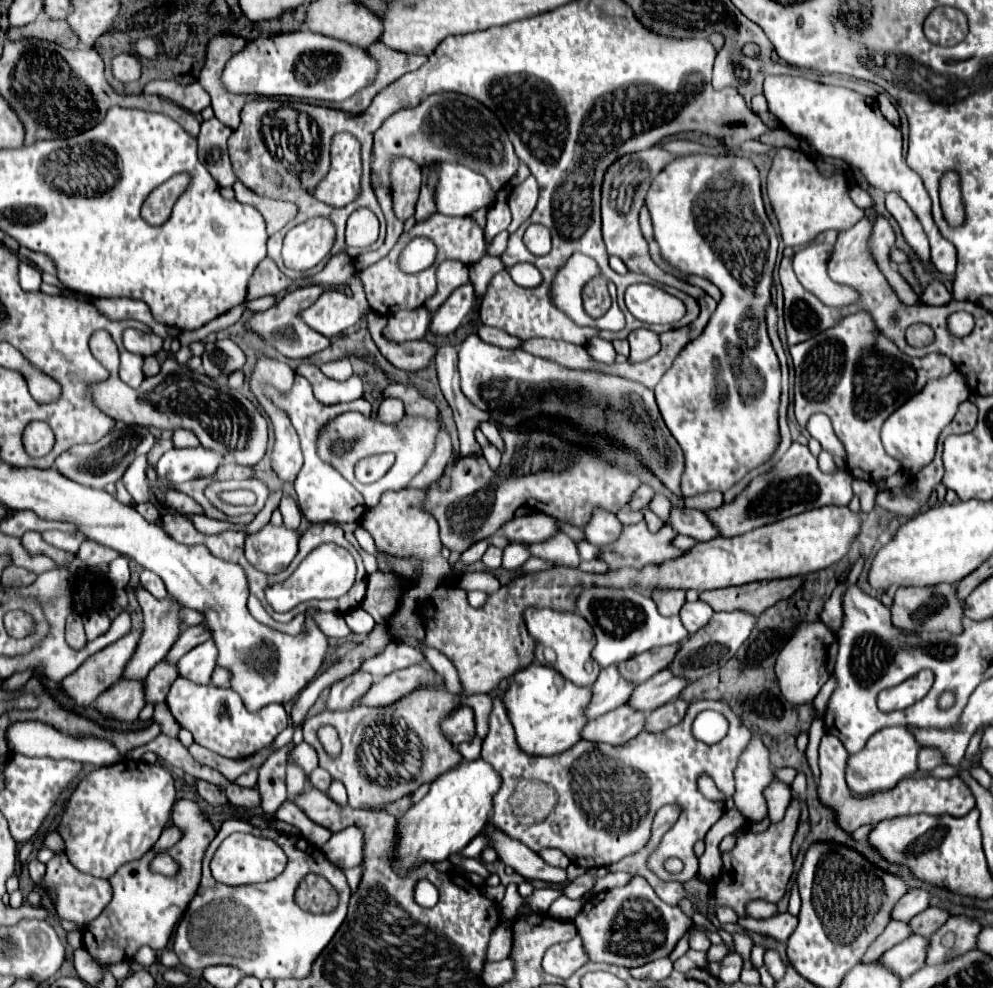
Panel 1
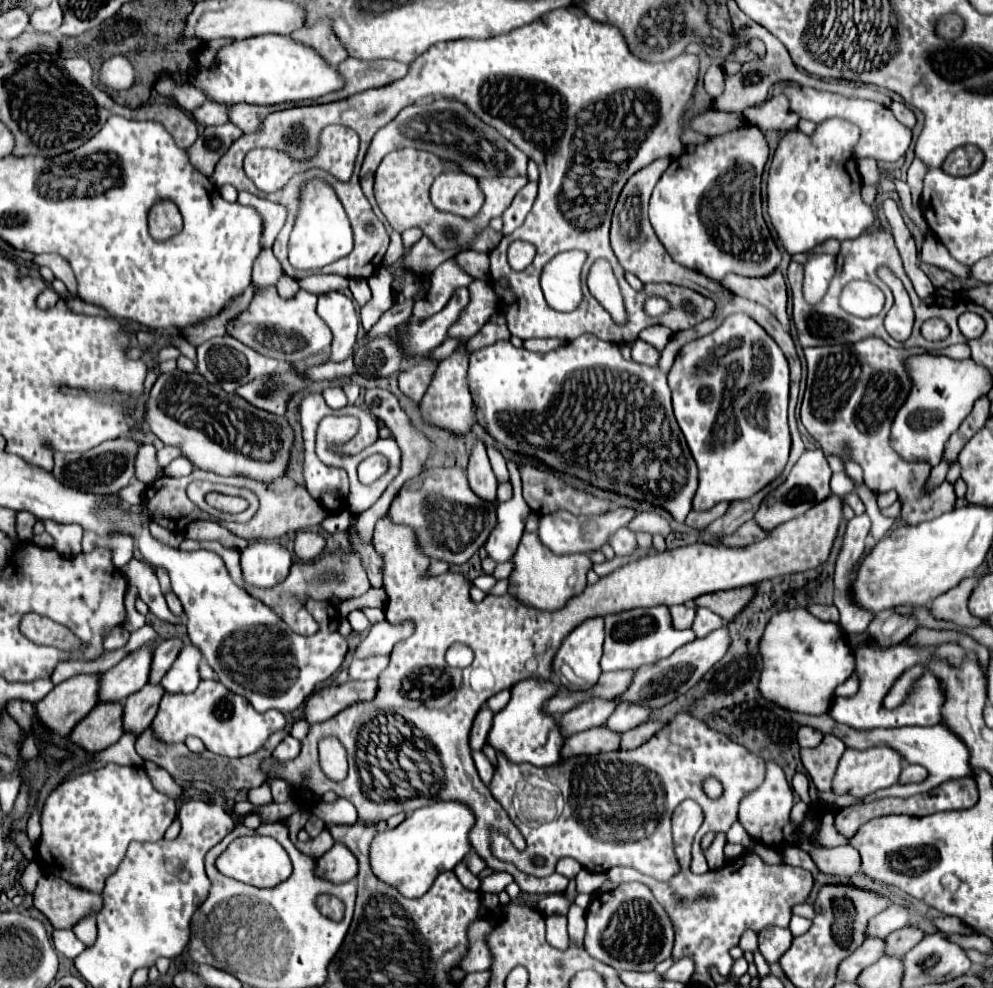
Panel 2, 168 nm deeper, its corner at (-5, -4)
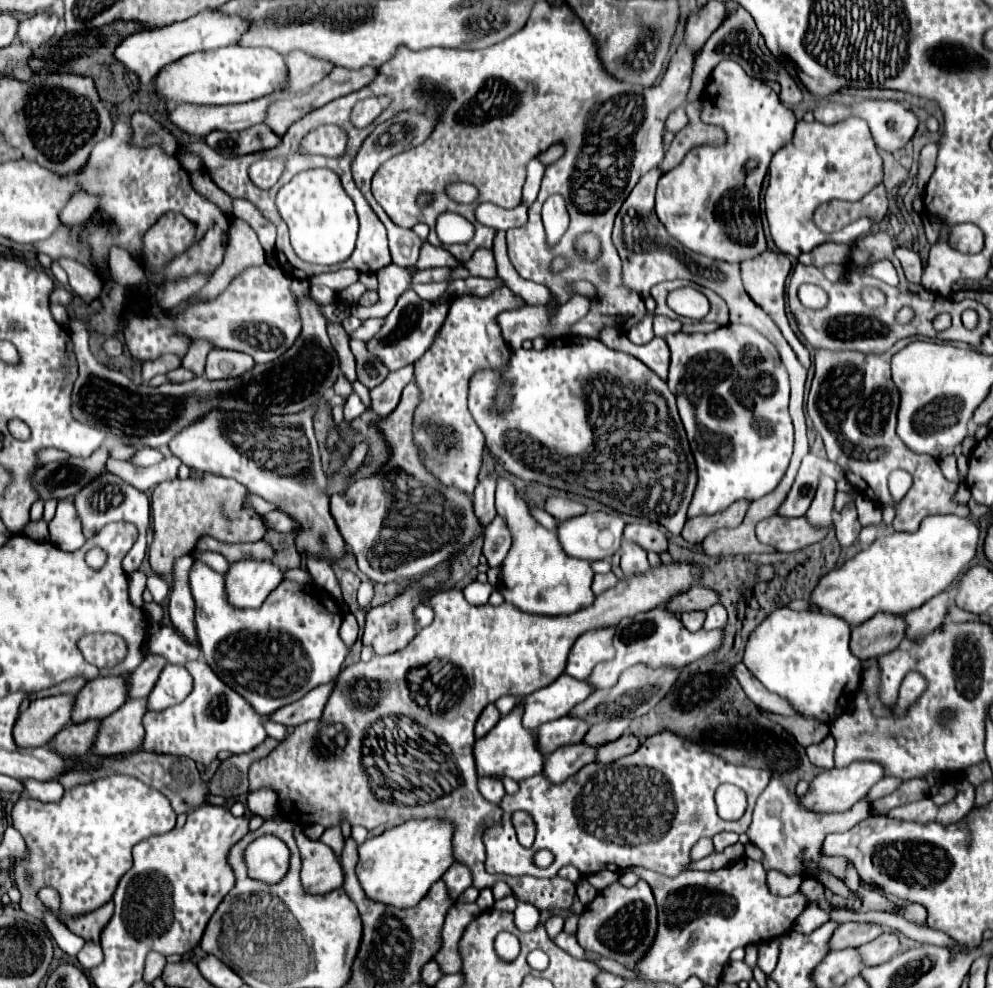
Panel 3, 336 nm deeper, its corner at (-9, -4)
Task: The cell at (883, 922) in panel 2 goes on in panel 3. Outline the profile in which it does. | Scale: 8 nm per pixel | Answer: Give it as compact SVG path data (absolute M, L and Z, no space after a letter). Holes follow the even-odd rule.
M842 922L838 924L838 930L834 930L830 938L830 950L844 950L844 948L856 948L862 946L876 936L880 936L882 930L878 924L864 924L864 922Z

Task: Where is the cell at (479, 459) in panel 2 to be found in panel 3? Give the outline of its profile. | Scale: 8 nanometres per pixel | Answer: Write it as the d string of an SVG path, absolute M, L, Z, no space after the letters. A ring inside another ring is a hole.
M492 478L478 482L474 490L474 512L478 514L478 522L482 522L482 528L486 528L496 518L494 490L496 490L496 482Z

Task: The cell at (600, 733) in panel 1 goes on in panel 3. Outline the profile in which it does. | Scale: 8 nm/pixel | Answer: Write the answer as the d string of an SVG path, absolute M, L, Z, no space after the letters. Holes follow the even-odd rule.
M582 742L562 746L552 754L548 754L542 774L546 774L548 782L562 784L566 778L574 776L582 766L594 762L594 756L596 756L596 748L586 746Z

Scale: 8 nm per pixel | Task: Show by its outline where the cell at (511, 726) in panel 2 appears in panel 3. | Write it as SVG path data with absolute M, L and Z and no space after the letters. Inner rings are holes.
M518 706L508 716L502 716L500 722L494 726L494 730L490 730L490 734L474 742L474 760L476 760L478 778L492 776L492 778L512 778L520 782L542 772L544 756L536 746L536 734L532 730L526 730L520 724L520 718L522 718L522 708Z

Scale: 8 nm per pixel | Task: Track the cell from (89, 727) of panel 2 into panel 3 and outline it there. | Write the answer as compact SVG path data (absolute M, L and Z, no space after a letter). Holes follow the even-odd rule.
M90 720L84 724L70 724L64 730L60 730L52 742L50 748L56 754L68 754L68 756L86 756L92 752L92 744L98 730L98 720Z

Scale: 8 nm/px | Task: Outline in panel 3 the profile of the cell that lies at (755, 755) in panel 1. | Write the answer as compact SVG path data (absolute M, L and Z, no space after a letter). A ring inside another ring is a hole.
M772 776L770 784L756 802L752 824L746 834L750 842L762 850L762 864L768 872L778 870L786 876L802 876L802 878L816 878L818 872L828 872L838 880L844 880L846 870L852 864L850 858L822 854L822 842L828 834L846 832L864 818L868 818L868 808L870 804L866 800L860 800L842 814L814 814L804 810L794 800L794 796L786 790L786 786L778 776Z

